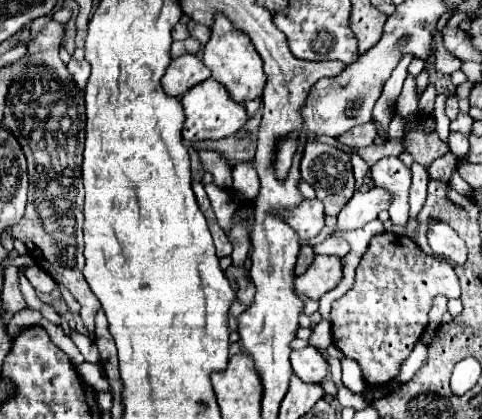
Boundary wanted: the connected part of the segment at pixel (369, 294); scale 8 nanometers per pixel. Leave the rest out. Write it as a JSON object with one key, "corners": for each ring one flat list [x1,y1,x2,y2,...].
{"corners":[[375,235,363,253,353,287,333,303,329,313,333,343,345,357,355,359,367,385,385,385,397,377,401,363,421,337,435,295,459,297,461,287,453,265,431,257,403,235]]}

